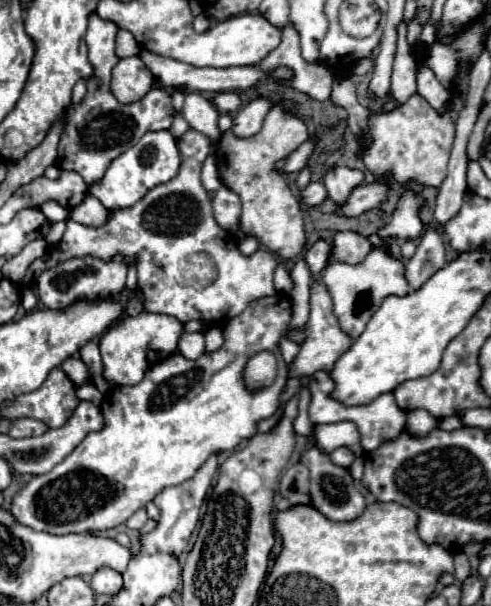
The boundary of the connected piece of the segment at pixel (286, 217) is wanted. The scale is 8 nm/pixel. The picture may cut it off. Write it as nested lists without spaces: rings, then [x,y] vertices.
[[[272,107],[264,119],[264,127],[250,139],[238,139],[232,131],[226,131],[216,147],[216,159],[222,183],[230,187],[242,201],[240,227],[246,235],[256,237],[264,247],[282,259],[294,259],[304,251],[304,217],[298,197],[286,183],[286,173],[276,169],[276,163],[288,157],[306,141],[308,129],[302,119]]]

